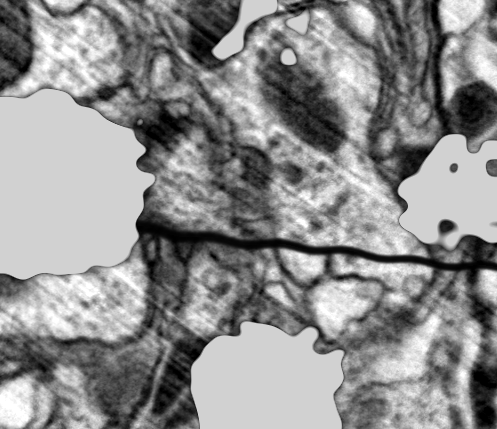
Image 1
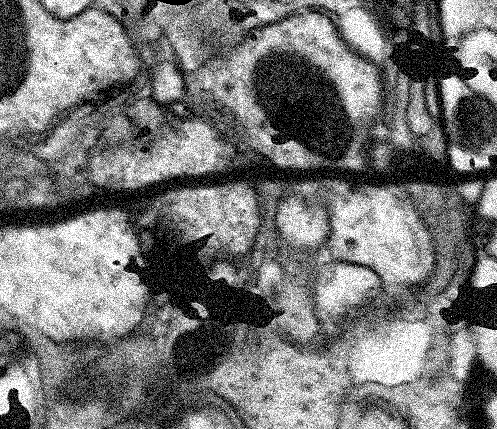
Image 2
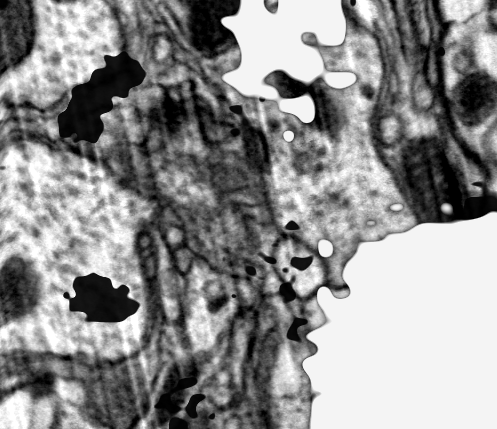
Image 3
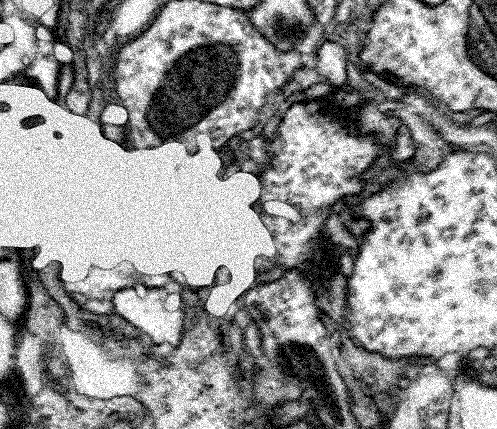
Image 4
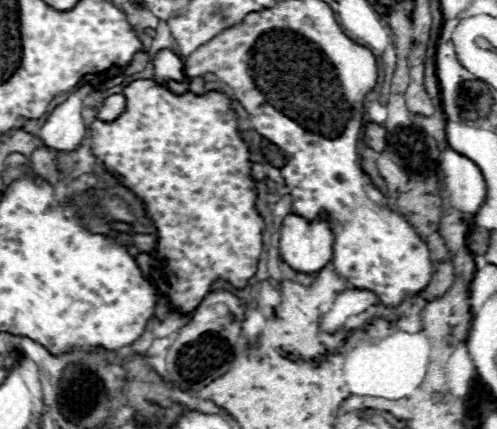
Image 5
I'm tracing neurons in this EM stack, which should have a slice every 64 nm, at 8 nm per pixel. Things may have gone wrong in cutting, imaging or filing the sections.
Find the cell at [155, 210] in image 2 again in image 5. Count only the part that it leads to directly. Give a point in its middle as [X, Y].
[146, 243]

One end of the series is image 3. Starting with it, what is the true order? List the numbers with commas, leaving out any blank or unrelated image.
3, 1, 4, 2, 5

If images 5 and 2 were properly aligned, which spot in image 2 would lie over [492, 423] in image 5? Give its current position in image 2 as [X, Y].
[491, 410]

